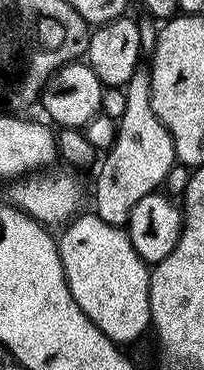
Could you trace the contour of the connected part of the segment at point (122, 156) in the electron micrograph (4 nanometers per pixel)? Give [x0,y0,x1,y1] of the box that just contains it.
[94,63,176,226]

